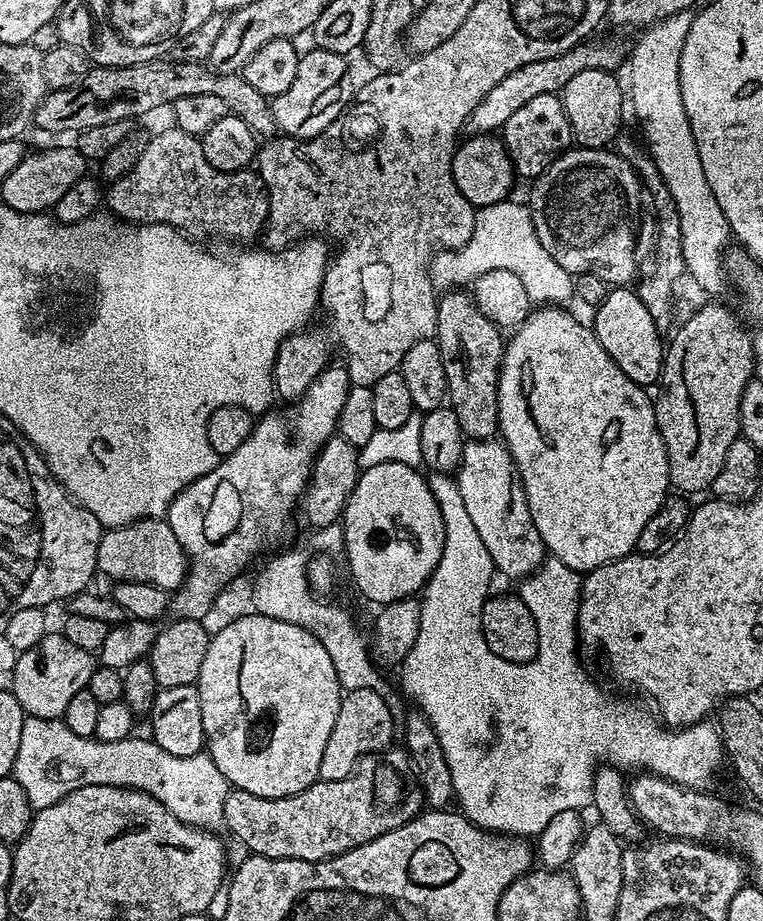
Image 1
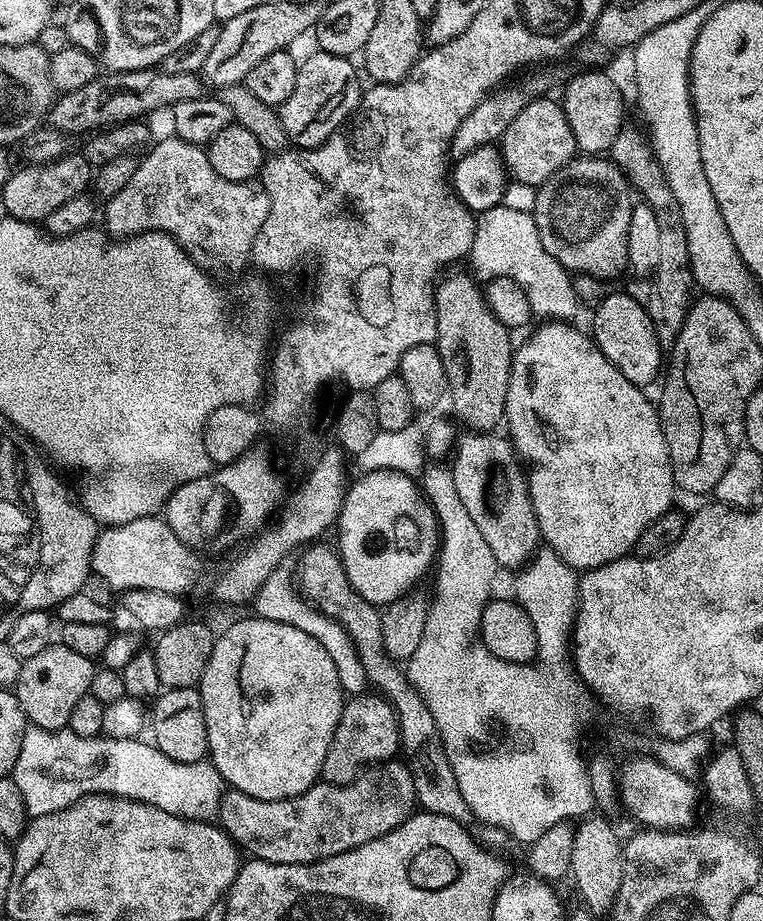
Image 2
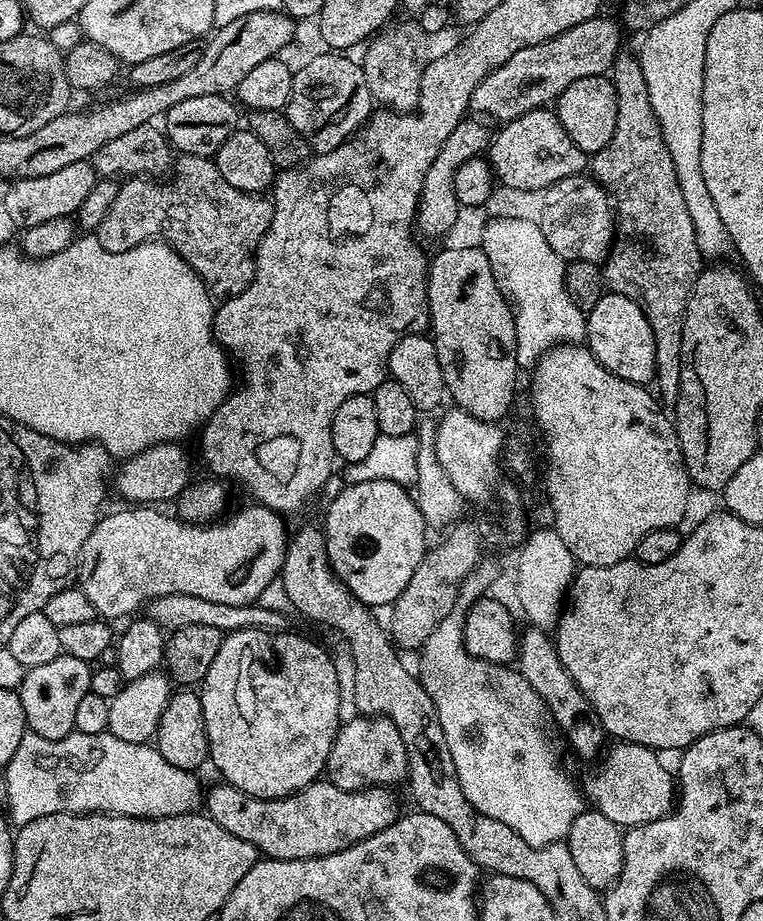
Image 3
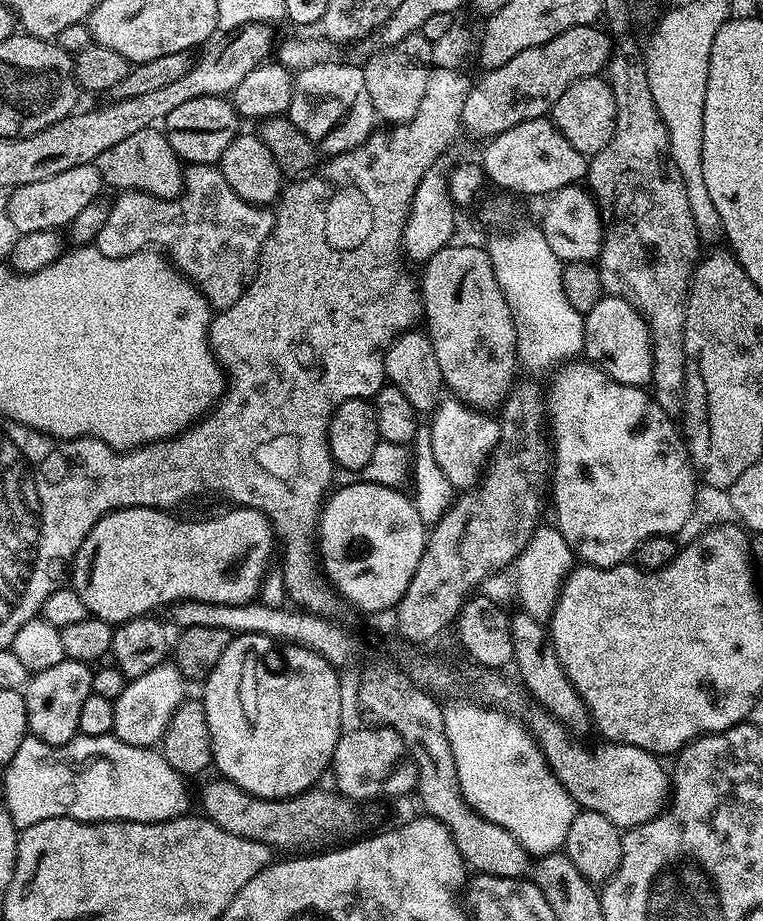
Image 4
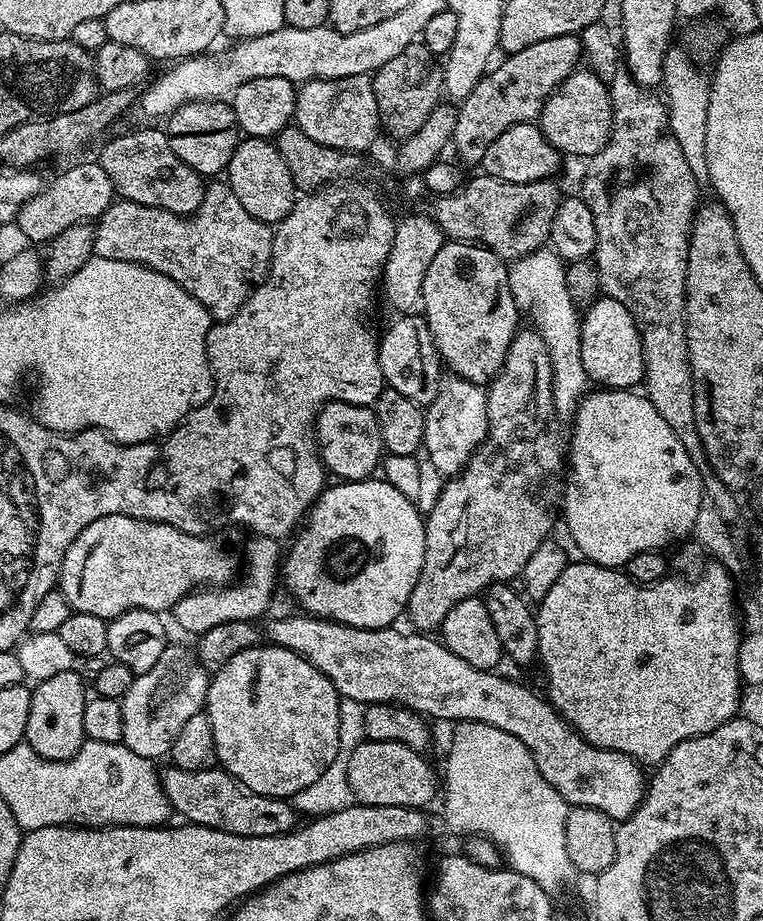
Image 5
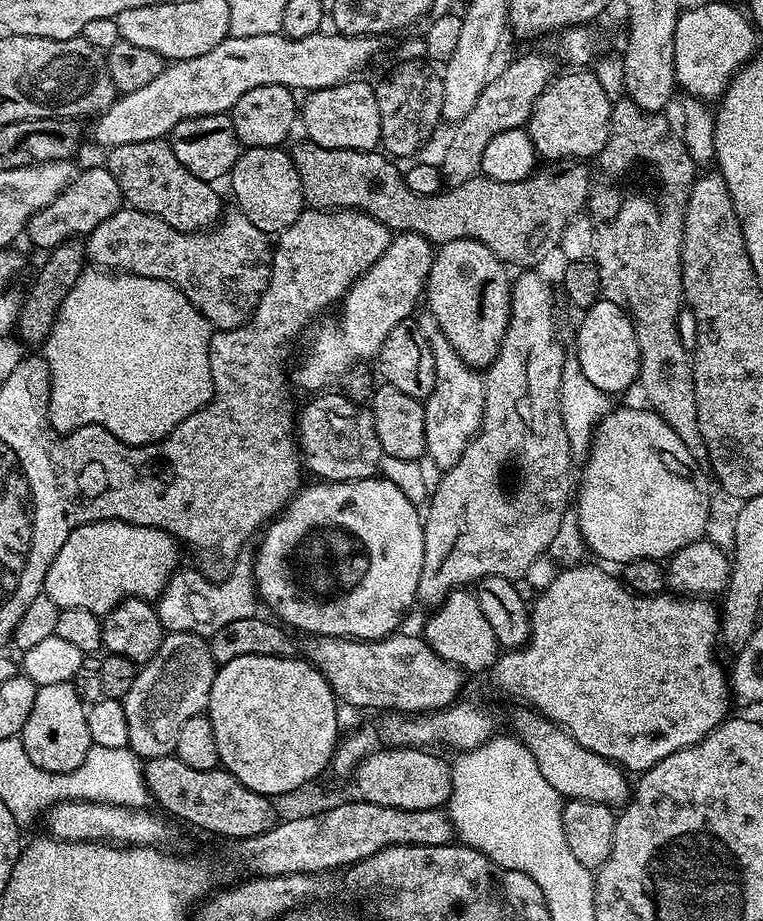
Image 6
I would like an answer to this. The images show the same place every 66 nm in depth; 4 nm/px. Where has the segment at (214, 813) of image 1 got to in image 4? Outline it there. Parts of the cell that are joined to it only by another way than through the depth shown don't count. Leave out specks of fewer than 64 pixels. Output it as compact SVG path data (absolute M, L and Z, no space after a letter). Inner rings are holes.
M31 734L25 736L14 758L3 769L4 800L14 826L23 830L34 822L46 822L46 818L74 818L97 824L103 820L129 820L130 822L162 822L183 816L189 811L188 788L185 777L166 762L163 751L155 747L139 748L122 742L114 734L106 736L82 736L77 734L65 744L47 744Z

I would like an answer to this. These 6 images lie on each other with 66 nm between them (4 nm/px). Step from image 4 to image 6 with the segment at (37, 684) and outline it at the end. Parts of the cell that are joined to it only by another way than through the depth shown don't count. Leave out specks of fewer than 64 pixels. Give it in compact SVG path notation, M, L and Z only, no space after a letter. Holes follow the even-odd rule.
M69 682L42 686L36 690L34 710L30 710L30 718L26 718L26 726L20 731L19 738L26 754L30 754L30 762L34 762L34 766L42 766L42 770L74 770L82 766L86 754L92 749L90 730L86 730L86 704L85 701L80 701L76 686Z

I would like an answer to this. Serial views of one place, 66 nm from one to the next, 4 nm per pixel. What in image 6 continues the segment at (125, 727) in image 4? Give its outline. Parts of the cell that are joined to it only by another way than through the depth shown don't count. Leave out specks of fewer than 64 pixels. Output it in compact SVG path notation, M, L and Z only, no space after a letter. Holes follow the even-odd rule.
M182 632L165 635L158 654L137 671L134 686L130 686L122 701L130 726L128 747L141 761L175 753L182 725L207 709L217 667L205 637Z

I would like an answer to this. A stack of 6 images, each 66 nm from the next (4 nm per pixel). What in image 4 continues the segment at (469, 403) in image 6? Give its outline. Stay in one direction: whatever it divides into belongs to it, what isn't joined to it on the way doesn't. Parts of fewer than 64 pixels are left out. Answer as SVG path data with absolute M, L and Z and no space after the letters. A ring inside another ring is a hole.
M459 398L441 399L440 407L431 413L434 458L438 458L438 466L442 466L442 474L450 478L453 489L467 490L479 481L494 445L500 441L499 419L492 417L491 420L488 416L491 415Z

